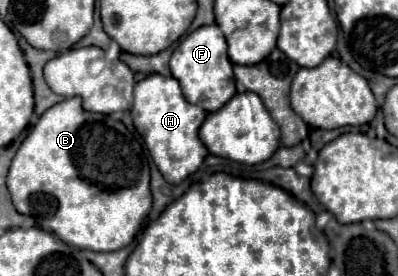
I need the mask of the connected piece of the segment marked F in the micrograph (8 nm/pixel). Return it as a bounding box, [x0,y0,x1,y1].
[170,24,236,112]

